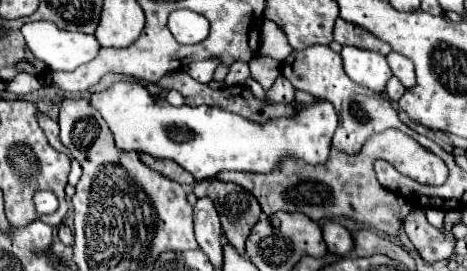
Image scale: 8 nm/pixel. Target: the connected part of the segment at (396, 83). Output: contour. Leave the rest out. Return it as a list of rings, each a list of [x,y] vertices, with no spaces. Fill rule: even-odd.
[[[391,77],[391,79],[387,81],[385,93],[387,93],[387,97],[389,97],[391,101],[399,101],[399,99],[401,99],[401,95],[405,93],[405,87],[401,85],[401,81],[399,81],[397,77]]]

